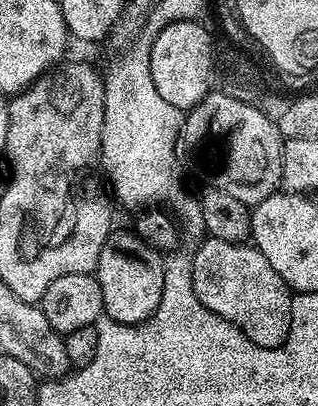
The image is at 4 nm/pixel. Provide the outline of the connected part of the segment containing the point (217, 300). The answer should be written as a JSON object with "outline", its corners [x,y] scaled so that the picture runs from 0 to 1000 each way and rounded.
{"outline":[[[654,584],[597,635],[610,727],[645,761],[748,805],[811,855],[887,850],[912,815],[918,734],[906,702],[789,601]]]}

